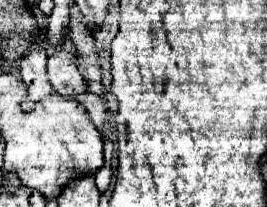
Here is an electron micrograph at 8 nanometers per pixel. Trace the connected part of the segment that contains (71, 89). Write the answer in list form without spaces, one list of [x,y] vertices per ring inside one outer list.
[[[56,49],[48,59],[48,79],[56,93],[74,99],[78,93],[86,93],[88,85],[76,67],[76,55],[64,49]]]

